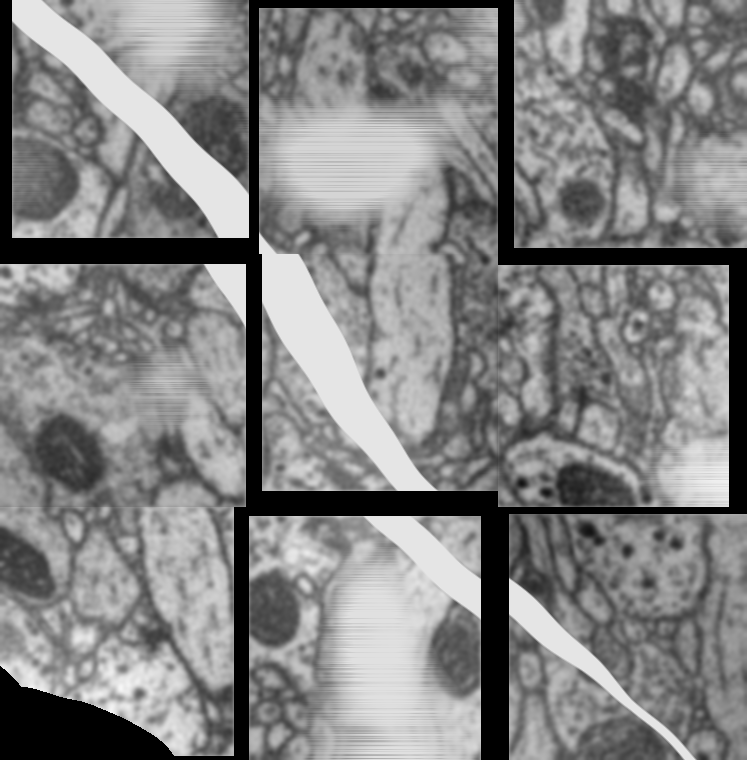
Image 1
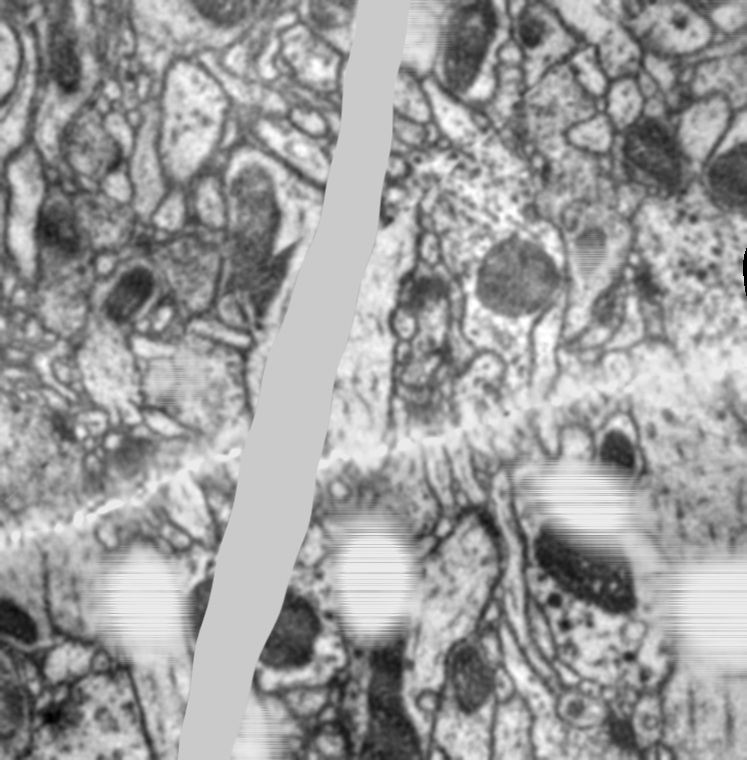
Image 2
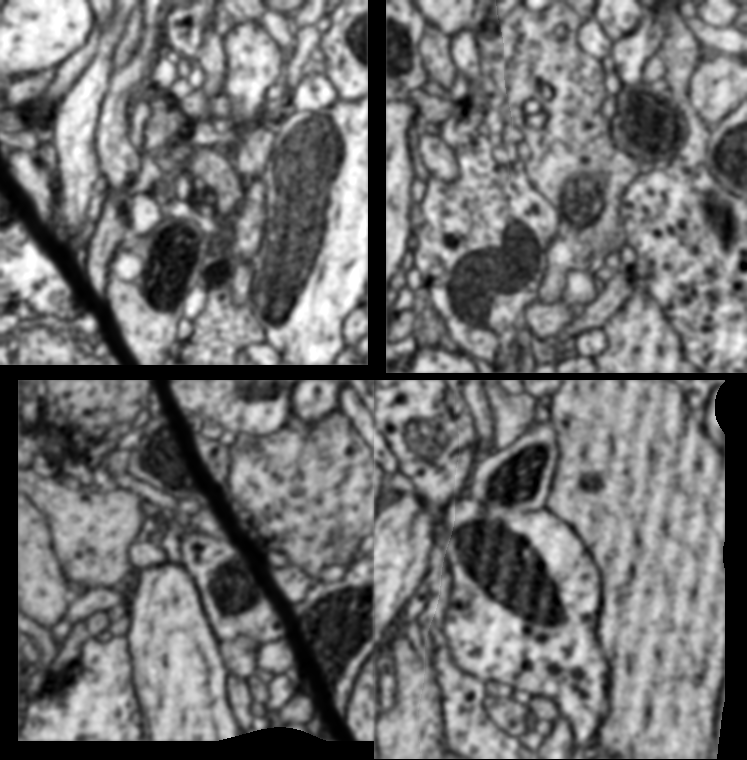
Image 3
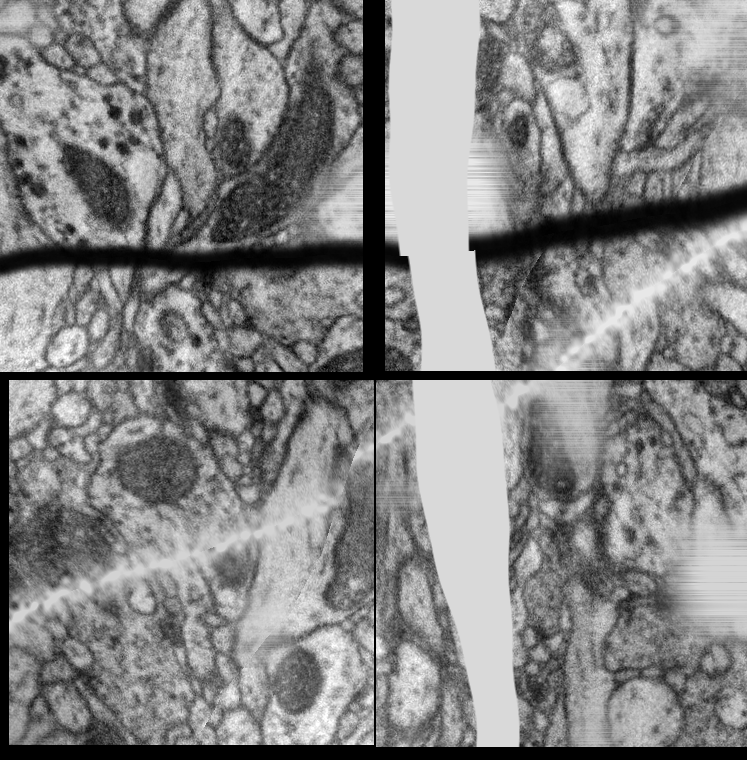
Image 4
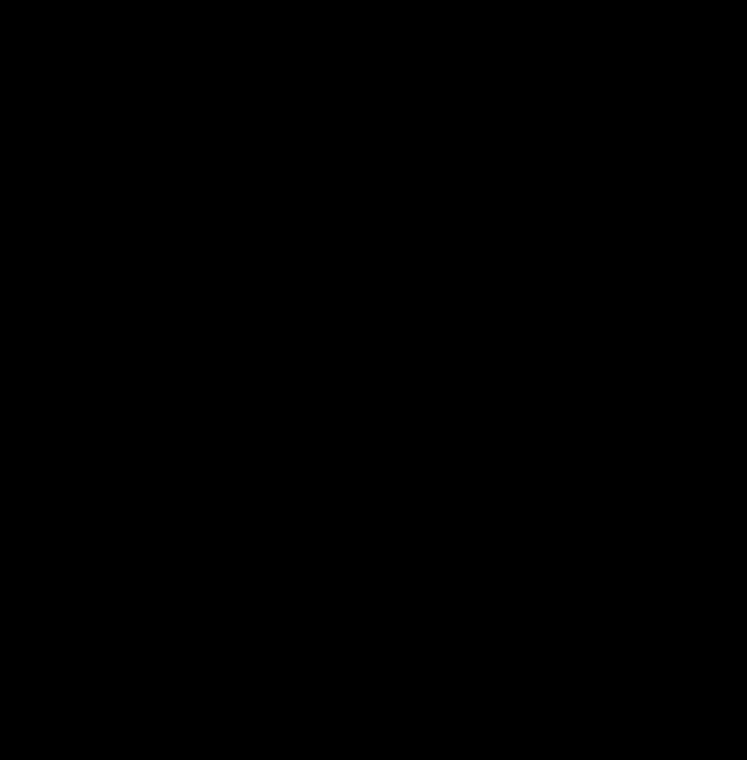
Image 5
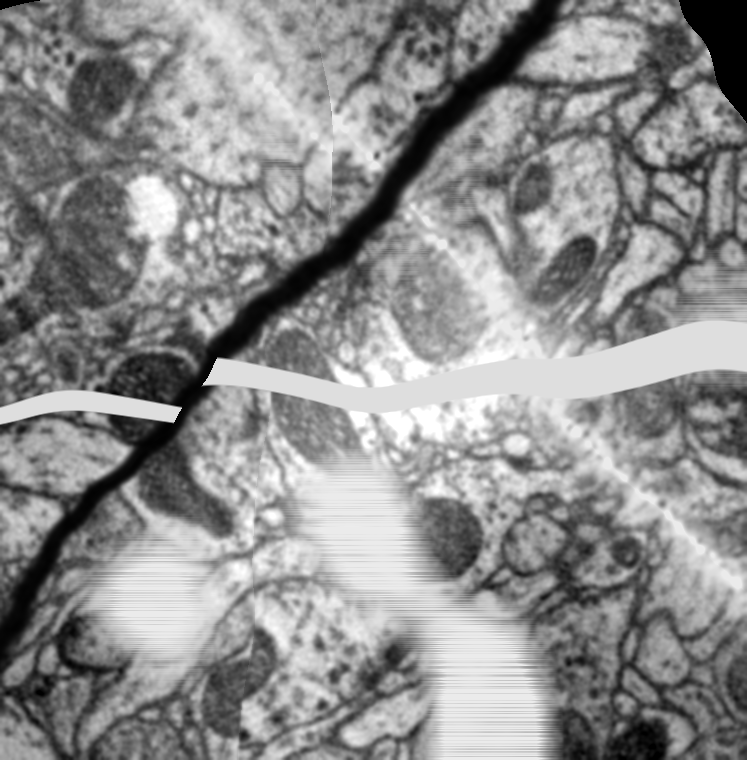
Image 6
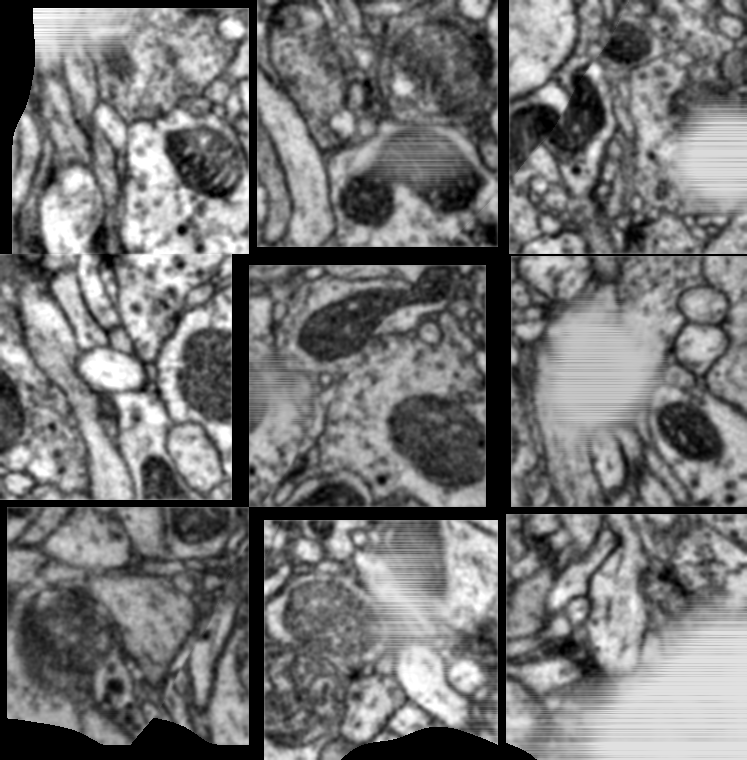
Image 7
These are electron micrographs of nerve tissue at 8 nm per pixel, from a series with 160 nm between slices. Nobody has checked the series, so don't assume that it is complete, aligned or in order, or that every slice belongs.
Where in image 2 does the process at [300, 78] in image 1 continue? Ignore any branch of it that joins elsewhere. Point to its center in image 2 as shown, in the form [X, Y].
[194, 106]

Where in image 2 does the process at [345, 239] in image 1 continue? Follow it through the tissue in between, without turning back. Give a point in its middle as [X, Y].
[190, 270]

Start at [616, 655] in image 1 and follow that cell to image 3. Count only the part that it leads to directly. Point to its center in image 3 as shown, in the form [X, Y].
[510, 716]

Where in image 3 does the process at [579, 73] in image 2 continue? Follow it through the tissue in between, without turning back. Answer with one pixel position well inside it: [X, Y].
[590, 39]

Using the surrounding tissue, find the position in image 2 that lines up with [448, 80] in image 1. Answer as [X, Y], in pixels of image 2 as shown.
[314, 155]

